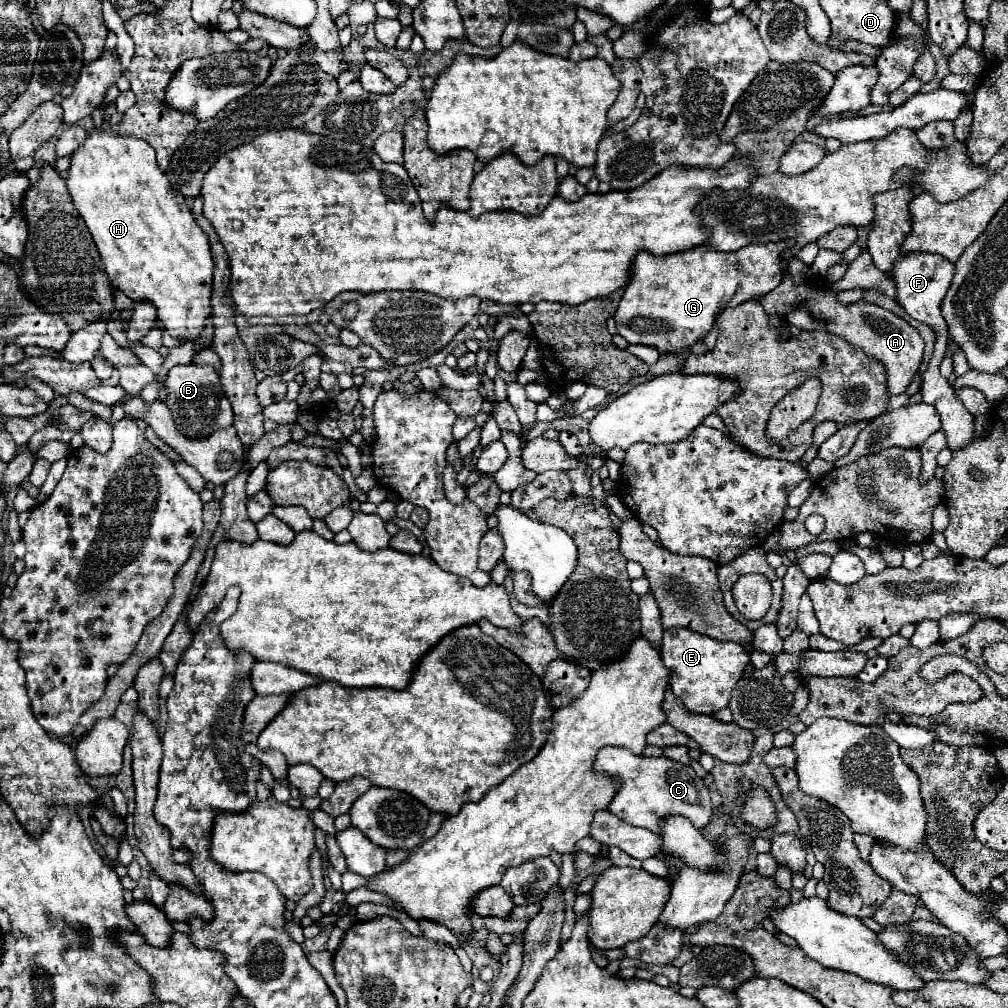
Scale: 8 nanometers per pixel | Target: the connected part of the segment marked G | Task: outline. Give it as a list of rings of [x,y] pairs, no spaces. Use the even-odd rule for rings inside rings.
[[[767,243],[767,245],[747,245],[745,249],[723,253],[711,247],[697,247],[675,255],[665,257],[653,257],[643,255],[633,263],[631,281],[625,287],[625,295],[617,307],[615,323],[621,337],[625,337],[629,343],[641,343],[651,345],[659,353],[681,353],[685,349],[691,349],[697,341],[701,341],[711,327],[715,325],[717,315],[725,307],[737,307],[745,301],[759,299],[767,293],[771,293],[785,275],[785,259],[783,259],[785,243]]]

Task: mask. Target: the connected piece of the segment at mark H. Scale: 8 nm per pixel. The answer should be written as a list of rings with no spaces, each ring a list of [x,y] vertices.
[[[95,129],[73,153],[67,187],[75,209],[91,231],[111,285],[121,289],[135,303],[151,303],[157,309],[161,327],[167,329],[173,339],[195,341],[211,317],[213,259],[207,235],[195,223],[181,193],[173,191],[169,179],[159,169],[153,147],[135,137],[121,137],[113,131]]]

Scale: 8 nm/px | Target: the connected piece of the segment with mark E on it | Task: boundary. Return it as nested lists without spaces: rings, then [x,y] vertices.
[[[665,629],[661,641],[661,655],[667,669],[671,669],[669,687],[683,705],[693,713],[715,715],[719,709],[727,707],[733,685],[741,679],[745,667],[749,665],[749,655],[739,643],[721,643],[707,635],[695,633],[691,629]]]

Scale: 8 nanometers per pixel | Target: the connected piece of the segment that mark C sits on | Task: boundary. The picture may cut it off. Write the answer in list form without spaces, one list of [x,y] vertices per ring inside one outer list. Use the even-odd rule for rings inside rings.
[[[601,749],[595,761],[595,769],[605,775],[617,775],[623,779],[621,791],[611,801],[609,811],[621,817],[623,821],[649,829],[653,833],[661,833],[661,823],[671,815],[681,815],[689,819],[697,829],[703,829],[711,815],[711,799],[709,789],[703,779],[687,765],[681,765],[667,757],[637,757],[629,753],[629,749]]]

